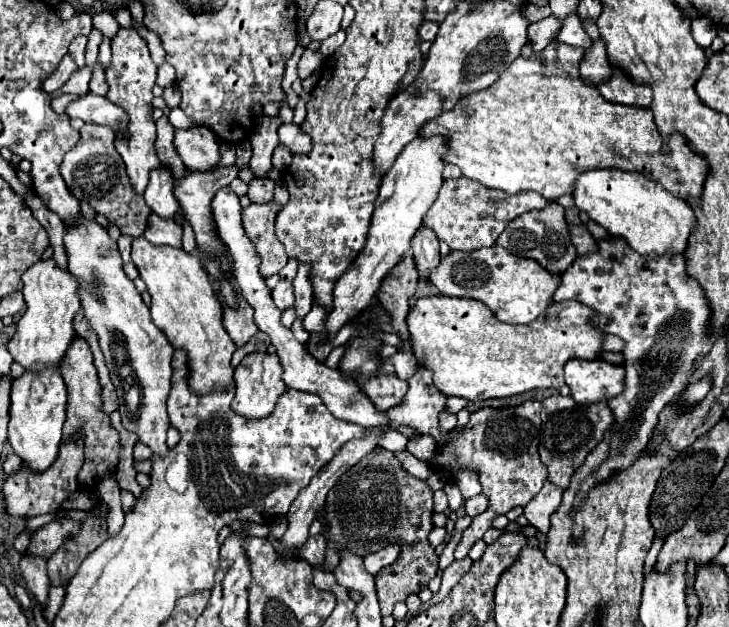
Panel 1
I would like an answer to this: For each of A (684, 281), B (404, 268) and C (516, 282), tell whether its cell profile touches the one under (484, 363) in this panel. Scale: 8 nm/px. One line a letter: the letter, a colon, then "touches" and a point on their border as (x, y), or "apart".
A: touches (587, 306)
B: touches (406, 322)
C: touches (495, 314)

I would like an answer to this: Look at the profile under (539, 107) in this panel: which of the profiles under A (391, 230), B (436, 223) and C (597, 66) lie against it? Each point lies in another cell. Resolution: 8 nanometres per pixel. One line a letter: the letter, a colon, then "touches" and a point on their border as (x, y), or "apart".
A: touches (445, 141)
B: touches (505, 190)
C: touches (580, 72)

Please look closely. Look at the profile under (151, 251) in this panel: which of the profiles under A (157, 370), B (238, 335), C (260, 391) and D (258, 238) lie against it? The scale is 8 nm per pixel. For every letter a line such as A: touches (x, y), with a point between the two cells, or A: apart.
A: touches (161, 328)
B: touches (226, 330)
C: touches (233, 379)
D: apart

